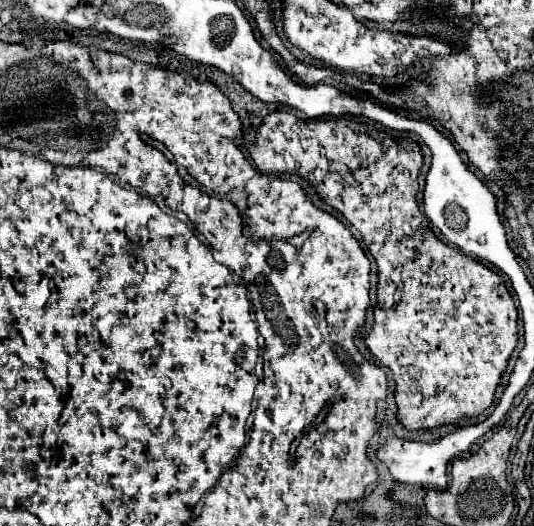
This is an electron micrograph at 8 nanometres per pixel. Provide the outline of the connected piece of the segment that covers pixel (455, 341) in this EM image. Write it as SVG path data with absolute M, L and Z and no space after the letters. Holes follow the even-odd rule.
M274 111L274 113L270 113L270 115L266 115L262 119L262 125L258 129L258 135L256 135L256 141L252 145L248 145L248 151L250 151L258 171L262 171L262 173L296 173L302 179L306 179L308 185L316 191L316 195L326 205L330 205L338 213L342 213L350 221L350 225L354 225L360 231L362 241L366 243L368 251L376 259L376 265L378 265L378 297L376 297L376 308L374 308L374 323L372 323L370 331L362 333L362 339L364 339L366 347L370 349L370 353L382 365L386 365L392 371L392 375L394 375L394 383L396 383L394 395L396 395L396 405L398 405L398 421L408 431L426 431L426 429L438 429L438 427L444 427L444 425L456 425L464 417L472 419L472 417L478 417L480 413L484 413L494 403L496 389L500 385L502 373L506 371L508 359L510 359L512 351L518 345L518 309L516 309L514 299L508 293L508 289L506 289L506 285L504 285L500 275L496 275L494 271L490 271L482 263L474 261L472 257L468 257L460 249L444 245L434 235L434 231L430 229L428 219L420 213L418 203L416 203L416 193L418 193L418 181L416 179L418 179L420 167L424 163L420 145L412 137L400 135L398 131L392 131L392 129L386 129L386 127L372 127L368 123L360 123L360 121L354 121L354 119L338 119L338 121L334 121L334 119L296 119L288 111ZM332 163L342 163L350 171L350 177L338 177L336 173L332 173L330 171Z

